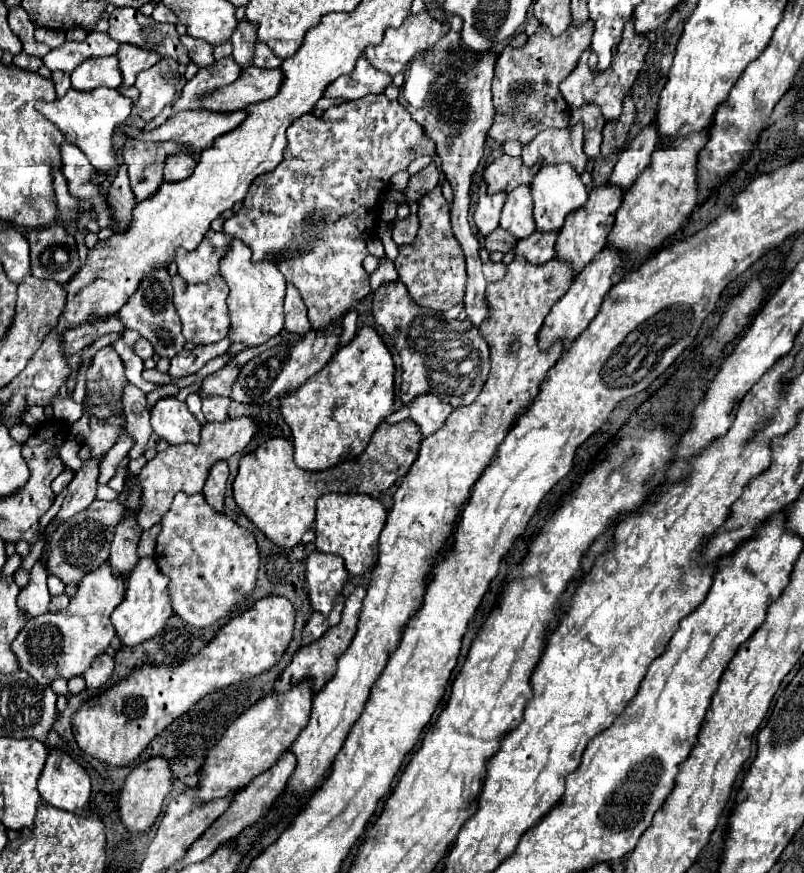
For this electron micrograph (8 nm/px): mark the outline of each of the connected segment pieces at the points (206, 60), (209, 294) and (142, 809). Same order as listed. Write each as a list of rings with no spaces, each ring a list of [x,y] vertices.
[[[187,34],[181,36],[179,40],[189,50],[189,58],[191,58],[193,64],[197,64],[197,68],[207,68],[207,66],[213,66],[215,64],[213,48],[207,42],[197,42],[195,38],[191,38]]]
[[[179,274],[173,276],[173,304],[177,308],[177,314],[183,324],[183,336],[187,342],[193,344],[213,344],[227,336],[229,330],[229,314],[227,314],[227,292],[225,280],[221,276],[213,278],[213,282],[207,284],[187,284]]]
[[[155,756],[147,762],[141,762],[139,766],[133,768],[133,772],[127,776],[125,786],[119,794],[119,820],[125,826],[125,830],[133,832],[133,834],[143,834],[147,830],[151,830],[151,826],[155,824],[159,812],[161,812],[161,804],[163,798],[167,796],[171,788],[171,770],[169,770],[169,762],[165,762],[165,758]]]

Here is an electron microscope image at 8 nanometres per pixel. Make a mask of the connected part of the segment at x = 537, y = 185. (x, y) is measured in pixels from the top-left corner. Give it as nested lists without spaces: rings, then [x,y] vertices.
[[[561,164],[561,166],[545,166],[537,172],[537,176],[531,182],[531,196],[533,196],[533,218],[537,224],[539,232],[559,232],[565,218],[583,208],[589,194],[579,178],[579,174],[569,166],[569,164]]]

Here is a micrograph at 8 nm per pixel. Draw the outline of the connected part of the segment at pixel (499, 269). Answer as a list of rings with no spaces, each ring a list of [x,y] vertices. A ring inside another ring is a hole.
[[[487,262],[487,264],[483,264],[483,274],[485,274],[487,282],[499,282],[507,274],[507,266],[503,262],[499,262],[499,264]]]

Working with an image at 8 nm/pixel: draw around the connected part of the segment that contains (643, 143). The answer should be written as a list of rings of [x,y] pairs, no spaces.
[[[651,124],[643,128],[639,136],[633,138],[629,146],[619,154],[609,184],[617,186],[621,192],[627,192],[637,180],[637,176],[649,166],[655,148],[657,148],[657,134],[653,134],[653,124]]]

